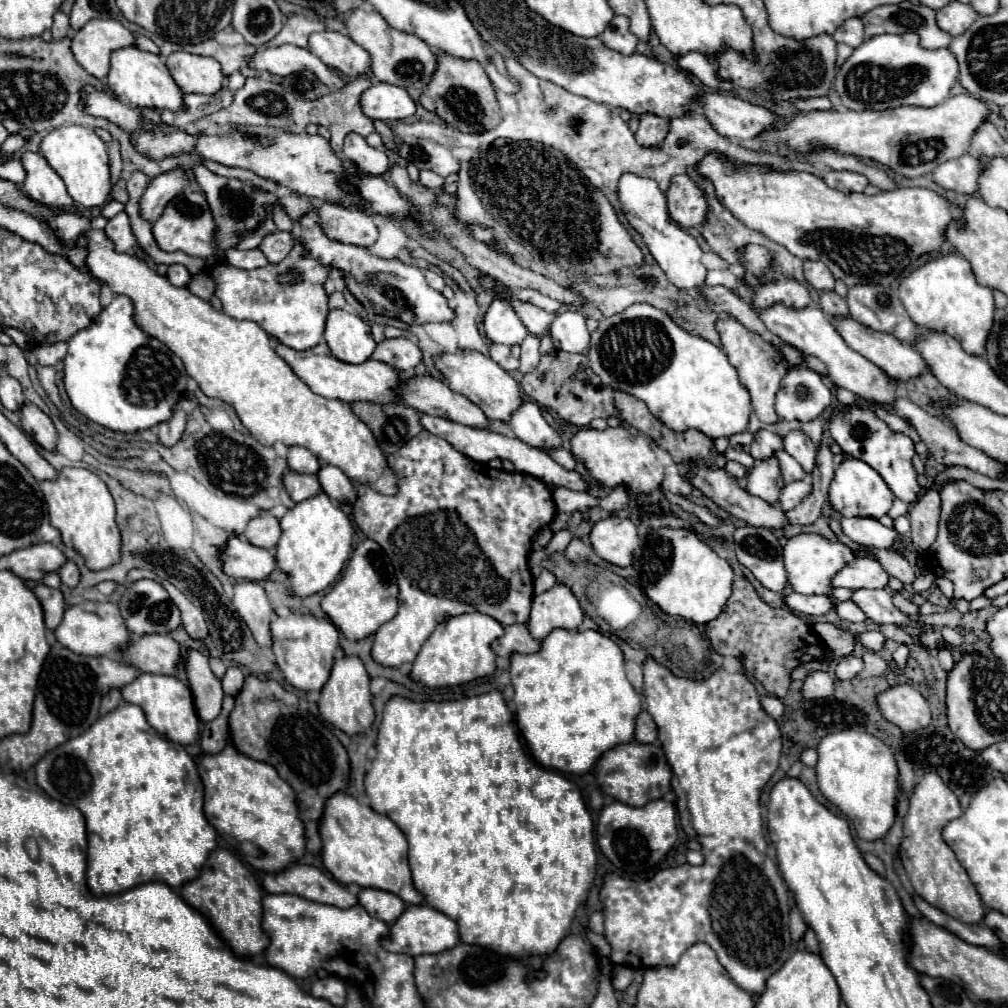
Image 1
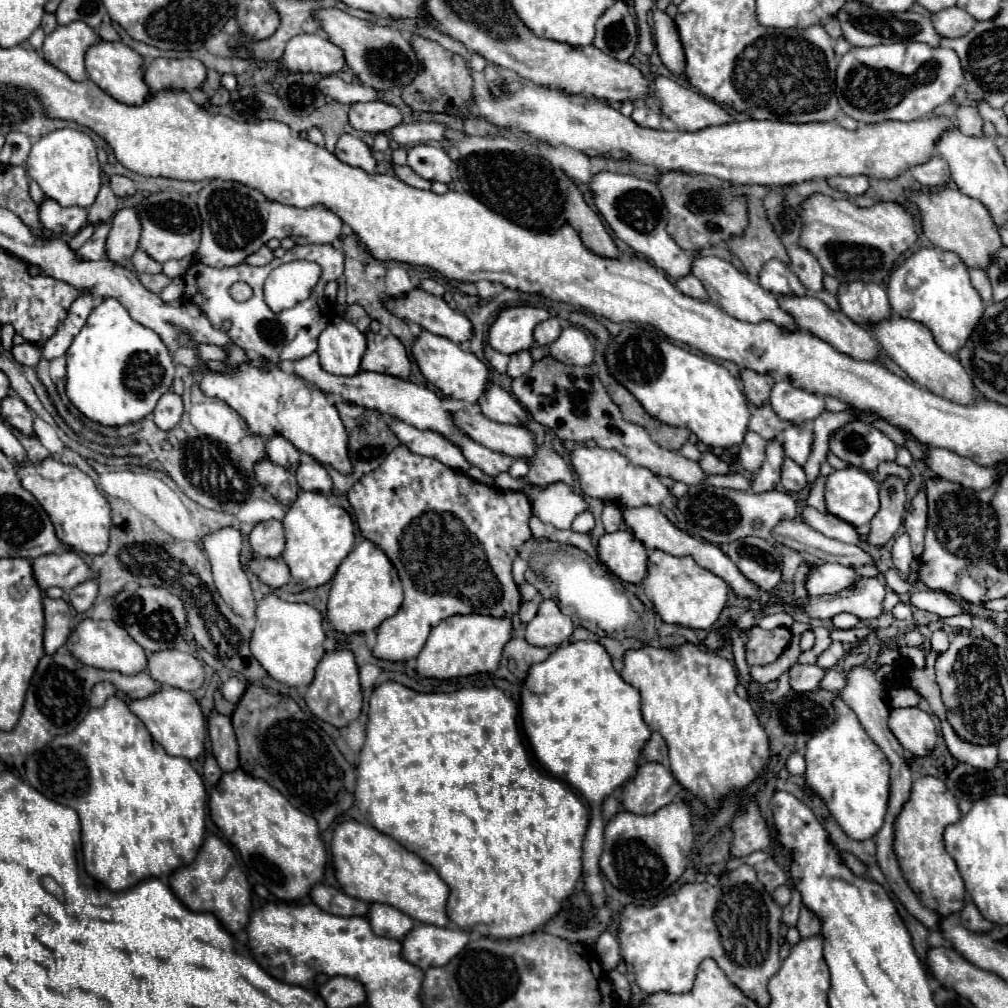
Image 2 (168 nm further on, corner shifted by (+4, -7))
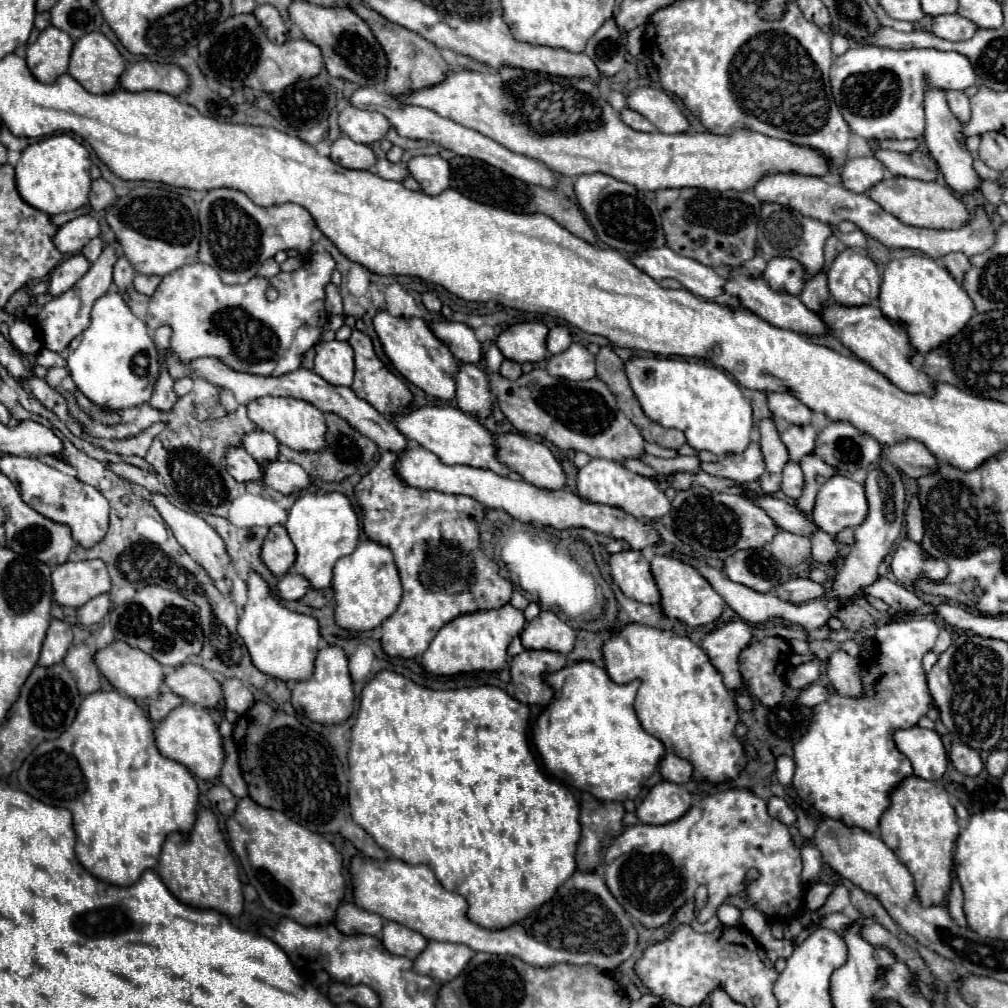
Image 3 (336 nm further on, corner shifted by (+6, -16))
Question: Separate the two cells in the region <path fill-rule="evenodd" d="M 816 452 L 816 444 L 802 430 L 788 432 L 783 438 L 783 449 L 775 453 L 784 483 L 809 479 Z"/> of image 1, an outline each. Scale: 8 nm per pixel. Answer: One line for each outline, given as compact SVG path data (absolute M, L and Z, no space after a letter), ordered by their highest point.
M792 430L784 436L783 450L786 450L809 475L814 470L817 446L802 430Z
M780 449L775 453L776 458L779 461L779 468L781 470L784 483L800 481L809 479L809 474L786 452L786 450Z

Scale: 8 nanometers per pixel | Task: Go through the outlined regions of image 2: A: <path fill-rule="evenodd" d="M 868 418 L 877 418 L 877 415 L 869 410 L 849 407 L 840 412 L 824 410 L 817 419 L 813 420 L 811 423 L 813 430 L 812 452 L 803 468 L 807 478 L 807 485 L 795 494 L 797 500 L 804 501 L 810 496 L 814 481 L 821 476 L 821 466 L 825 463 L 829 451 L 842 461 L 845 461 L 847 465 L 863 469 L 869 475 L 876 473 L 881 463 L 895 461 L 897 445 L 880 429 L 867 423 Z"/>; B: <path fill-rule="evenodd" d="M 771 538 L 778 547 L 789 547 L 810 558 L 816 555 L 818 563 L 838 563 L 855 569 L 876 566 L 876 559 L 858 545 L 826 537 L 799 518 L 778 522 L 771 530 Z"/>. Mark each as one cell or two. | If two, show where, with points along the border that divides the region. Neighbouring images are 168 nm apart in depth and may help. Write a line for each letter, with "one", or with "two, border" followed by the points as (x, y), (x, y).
A: two, border (866, 421), (854, 420), (840, 428), (829, 439), (829, 450)
B: one

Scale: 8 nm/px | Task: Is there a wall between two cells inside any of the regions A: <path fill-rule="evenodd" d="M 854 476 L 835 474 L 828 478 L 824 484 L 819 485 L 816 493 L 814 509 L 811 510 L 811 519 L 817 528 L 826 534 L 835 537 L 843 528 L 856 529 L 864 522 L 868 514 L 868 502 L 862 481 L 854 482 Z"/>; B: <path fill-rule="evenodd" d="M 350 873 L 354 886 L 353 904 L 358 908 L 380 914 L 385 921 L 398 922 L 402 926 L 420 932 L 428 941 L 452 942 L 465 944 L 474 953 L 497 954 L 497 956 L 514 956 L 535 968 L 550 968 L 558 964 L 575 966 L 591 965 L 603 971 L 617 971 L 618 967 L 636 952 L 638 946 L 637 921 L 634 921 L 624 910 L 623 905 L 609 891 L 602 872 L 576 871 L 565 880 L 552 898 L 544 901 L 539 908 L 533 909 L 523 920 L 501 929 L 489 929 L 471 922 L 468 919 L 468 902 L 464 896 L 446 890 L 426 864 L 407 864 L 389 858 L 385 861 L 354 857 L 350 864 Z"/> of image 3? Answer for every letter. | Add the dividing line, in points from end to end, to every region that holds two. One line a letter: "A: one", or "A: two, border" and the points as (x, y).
A: one
B: one

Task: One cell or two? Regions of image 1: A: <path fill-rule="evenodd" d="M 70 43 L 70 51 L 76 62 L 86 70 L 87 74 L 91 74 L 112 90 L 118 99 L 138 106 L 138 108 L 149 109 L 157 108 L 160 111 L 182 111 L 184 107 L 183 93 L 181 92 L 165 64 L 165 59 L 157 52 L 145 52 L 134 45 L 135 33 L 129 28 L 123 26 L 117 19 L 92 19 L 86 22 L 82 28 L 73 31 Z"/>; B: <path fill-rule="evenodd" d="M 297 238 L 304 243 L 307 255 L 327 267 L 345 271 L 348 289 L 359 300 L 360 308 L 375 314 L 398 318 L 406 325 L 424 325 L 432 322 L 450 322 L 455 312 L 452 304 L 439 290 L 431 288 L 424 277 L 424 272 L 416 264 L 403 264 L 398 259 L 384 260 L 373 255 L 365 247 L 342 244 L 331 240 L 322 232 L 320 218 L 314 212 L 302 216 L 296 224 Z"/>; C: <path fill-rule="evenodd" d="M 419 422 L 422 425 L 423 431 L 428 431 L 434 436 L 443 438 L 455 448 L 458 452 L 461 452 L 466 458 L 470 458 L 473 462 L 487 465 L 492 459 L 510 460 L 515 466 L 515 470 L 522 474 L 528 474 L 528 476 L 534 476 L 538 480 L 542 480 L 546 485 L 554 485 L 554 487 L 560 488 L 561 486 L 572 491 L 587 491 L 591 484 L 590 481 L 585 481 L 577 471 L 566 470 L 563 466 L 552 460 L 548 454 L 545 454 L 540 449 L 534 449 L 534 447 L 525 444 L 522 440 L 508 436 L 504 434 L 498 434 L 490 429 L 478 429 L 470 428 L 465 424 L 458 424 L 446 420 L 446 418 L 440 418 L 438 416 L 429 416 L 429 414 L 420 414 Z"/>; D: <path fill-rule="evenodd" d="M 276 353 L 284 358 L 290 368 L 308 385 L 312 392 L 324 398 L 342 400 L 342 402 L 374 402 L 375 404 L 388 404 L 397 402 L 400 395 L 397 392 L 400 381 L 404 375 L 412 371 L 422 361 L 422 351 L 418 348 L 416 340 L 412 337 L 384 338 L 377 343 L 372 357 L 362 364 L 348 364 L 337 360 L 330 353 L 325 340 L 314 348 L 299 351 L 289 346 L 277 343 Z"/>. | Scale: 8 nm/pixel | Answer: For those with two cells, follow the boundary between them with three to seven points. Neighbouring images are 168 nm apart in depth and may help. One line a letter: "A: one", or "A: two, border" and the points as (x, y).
A: two, border (133, 45), (118, 47), (109, 56), (109, 68), (104, 81)
B: one
C: one
D: two, border (370, 357), (389, 363), (404, 374)

